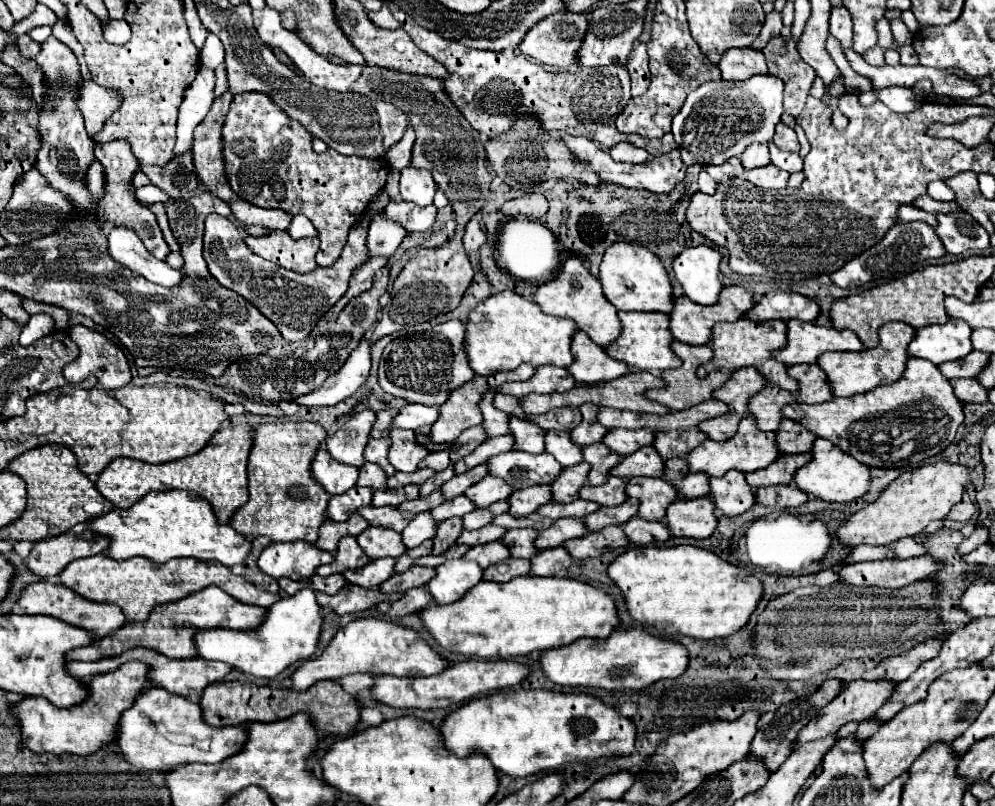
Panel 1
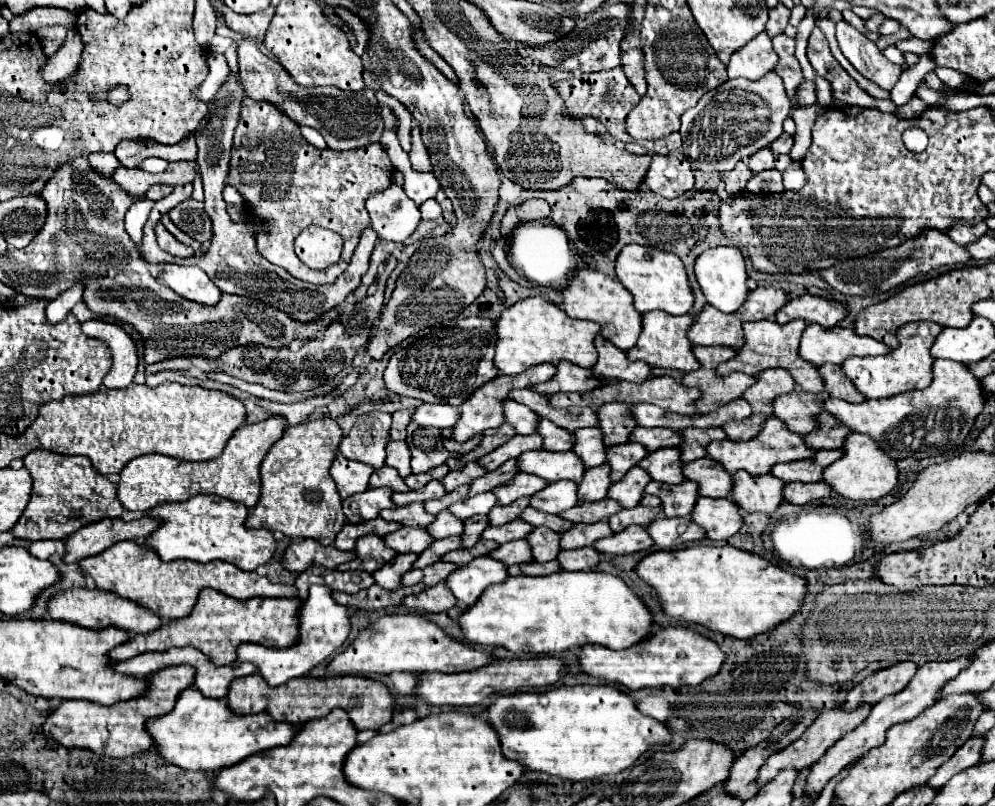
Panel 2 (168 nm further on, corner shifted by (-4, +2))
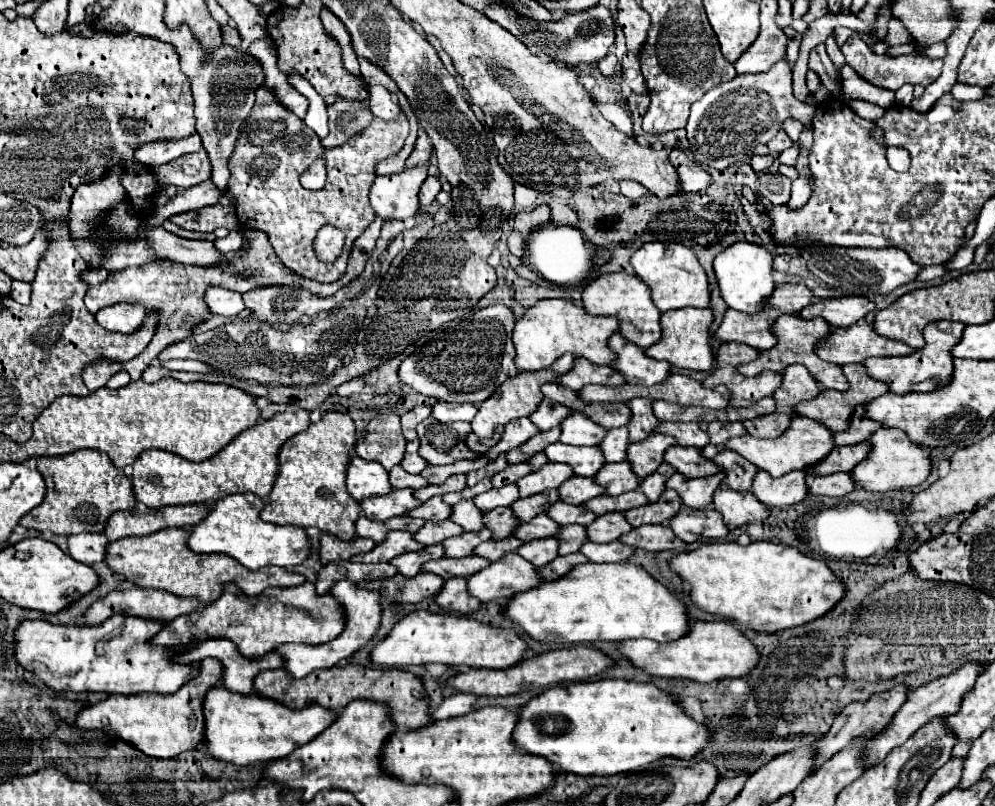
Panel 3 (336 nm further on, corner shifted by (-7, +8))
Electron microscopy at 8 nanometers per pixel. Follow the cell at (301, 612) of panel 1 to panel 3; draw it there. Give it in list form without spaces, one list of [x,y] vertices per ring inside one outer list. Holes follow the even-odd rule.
[[[339,581],[333,585],[333,589],[329,591],[339,603],[341,607],[345,609],[347,613],[347,625],[345,625],[345,631],[329,641],[329,643],[323,643],[319,647],[309,647],[309,645],[295,645],[295,643],[287,643],[287,645],[281,645],[277,647],[277,651],[285,657],[285,671],[289,671],[295,679],[301,679],[301,677],[307,677],[311,671],[315,669],[331,669],[335,667],[339,661],[343,659],[349,659],[355,651],[359,651],[363,645],[367,645],[379,625],[381,625],[381,613],[383,613],[383,607],[381,607],[381,595],[377,591],[369,591],[369,589],[363,589],[359,587],[357,583],[351,583],[351,581]]]

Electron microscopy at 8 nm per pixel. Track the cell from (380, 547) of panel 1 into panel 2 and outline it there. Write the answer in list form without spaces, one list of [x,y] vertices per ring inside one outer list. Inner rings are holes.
[[[400,527],[394,533],[384,535],[384,543],[396,553],[422,553],[434,539],[420,527]]]

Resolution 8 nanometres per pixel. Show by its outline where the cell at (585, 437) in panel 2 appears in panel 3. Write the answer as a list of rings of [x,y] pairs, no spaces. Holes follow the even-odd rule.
[[[627,427],[609,429],[599,447],[603,449],[603,455],[607,461],[625,461],[627,459],[627,447],[629,447]]]

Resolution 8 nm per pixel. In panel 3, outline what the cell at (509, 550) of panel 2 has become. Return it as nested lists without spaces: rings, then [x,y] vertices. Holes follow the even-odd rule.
[[[549,537],[549,539],[535,539],[535,541],[529,541],[525,545],[521,545],[517,549],[517,553],[521,557],[525,557],[527,561],[531,561],[533,565],[547,565],[551,563],[555,557],[557,557],[557,549],[559,549],[559,543],[557,539]]]

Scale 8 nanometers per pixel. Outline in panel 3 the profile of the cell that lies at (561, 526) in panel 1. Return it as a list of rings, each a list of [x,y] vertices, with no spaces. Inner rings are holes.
[[[607,513],[587,525],[587,535],[593,543],[611,543],[617,541],[621,535],[629,533],[631,529],[633,527],[627,523],[625,513]]]

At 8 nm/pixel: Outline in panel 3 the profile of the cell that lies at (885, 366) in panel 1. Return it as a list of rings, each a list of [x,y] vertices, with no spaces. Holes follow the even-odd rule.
[[[957,321],[929,323],[929,327],[925,327],[925,331],[923,331],[925,341],[927,341],[927,345],[923,349],[919,349],[907,357],[871,357],[865,361],[867,373],[873,379],[881,379],[883,383],[887,383],[891,387],[891,391],[897,395],[905,395],[911,391],[929,393],[929,391],[935,391],[939,387],[945,387],[953,375],[951,347],[955,347],[955,343],[959,343],[963,329],[965,329],[965,325],[957,323]]]

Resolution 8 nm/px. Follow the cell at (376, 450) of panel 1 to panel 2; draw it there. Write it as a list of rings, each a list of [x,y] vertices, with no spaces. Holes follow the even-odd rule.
[[[388,441],[386,465],[394,467],[402,479],[406,479],[410,475],[410,451],[408,451],[406,441]]]

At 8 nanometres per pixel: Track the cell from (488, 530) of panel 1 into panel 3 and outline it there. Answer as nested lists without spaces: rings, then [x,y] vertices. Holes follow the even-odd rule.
[[[541,513],[535,519],[531,519],[529,523],[521,523],[515,531],[515,537],[519,537],[521,541],[531,541],[531,539],[541,539],[541,537],[557,537],[561,525],[555,523],[549,515]]]

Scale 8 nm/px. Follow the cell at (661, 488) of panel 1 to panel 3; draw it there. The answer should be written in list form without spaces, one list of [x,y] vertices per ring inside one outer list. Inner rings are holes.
[[[723,471],[717,475],[711,475],[711,477],[701,477],[701,479],[687,479],[685,475],[675,473],[667,481],[667,487],[675,489],[687,507],[705,509],[707,505],[711,505],[713,493],[721,487],[723,479],[725,479]]]

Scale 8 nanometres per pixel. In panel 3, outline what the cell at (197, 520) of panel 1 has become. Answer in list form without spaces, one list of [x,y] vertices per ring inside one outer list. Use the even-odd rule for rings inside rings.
[[[255,493],[223,497],[211,507],[211,513],[199,525],[191,527],[189,547],[197,553],[225,553],[249,569],[261,569],[265,565],[291,569],[305,563],[305,559],[311,555],[311,543],[305,529],[295,525],[265,523],[259,517],[263,507],[265,499],[257,497]]]

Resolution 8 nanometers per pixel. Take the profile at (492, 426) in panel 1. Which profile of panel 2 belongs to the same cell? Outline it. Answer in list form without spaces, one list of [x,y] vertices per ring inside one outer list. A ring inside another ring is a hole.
[[[504,399],[504,419],[516,429],[518,435],[532,435],[536,431],[538,415],[526,405],[520,405],[512,399]]]

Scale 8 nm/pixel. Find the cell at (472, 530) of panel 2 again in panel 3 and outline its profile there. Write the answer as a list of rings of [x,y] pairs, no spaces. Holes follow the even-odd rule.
[[[497,507],[485,513],[485,525],[491,529],[493,539],[501,541],[501,539],[511,537],[513,531],[521,525],[521,521],[515,517],[511,507]]]

